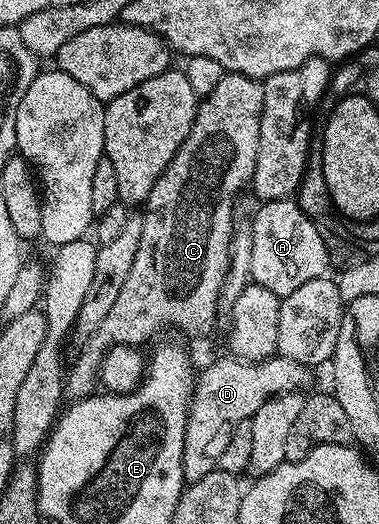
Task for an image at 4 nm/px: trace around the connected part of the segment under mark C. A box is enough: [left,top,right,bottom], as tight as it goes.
[65,72,265,401]

